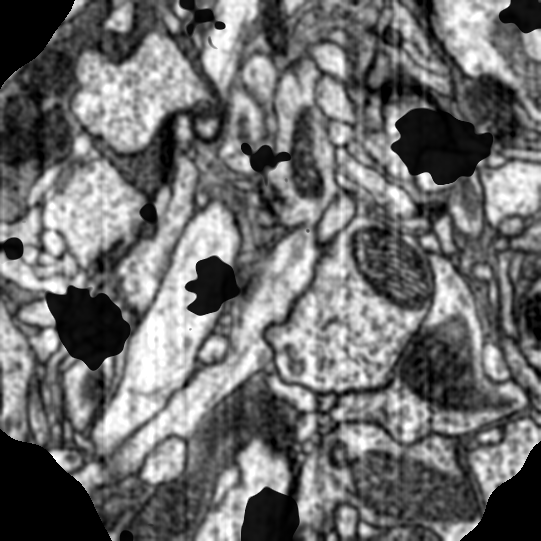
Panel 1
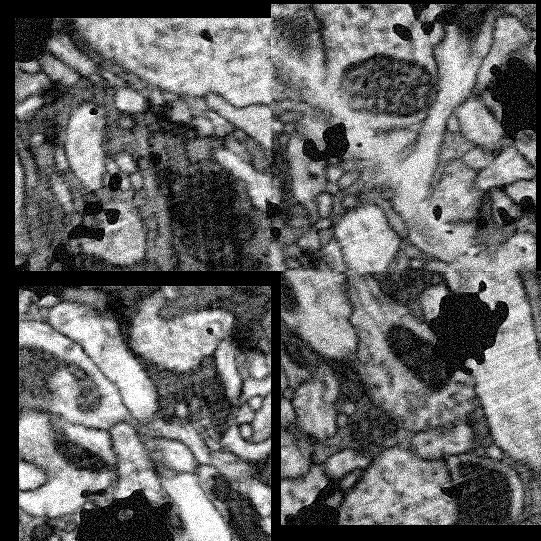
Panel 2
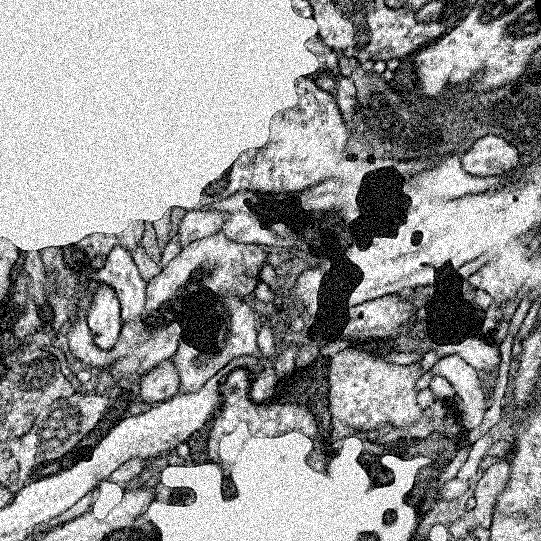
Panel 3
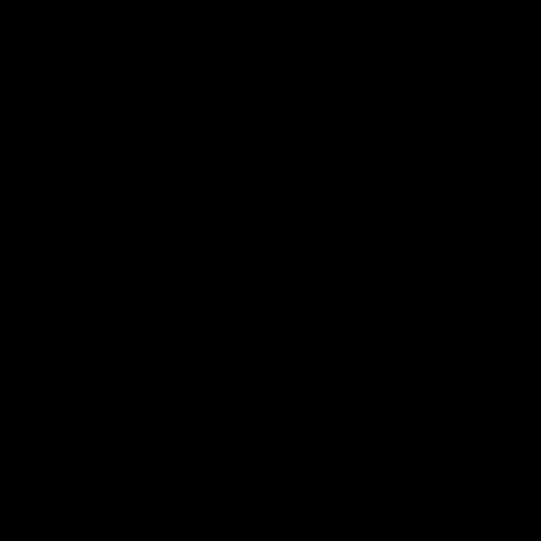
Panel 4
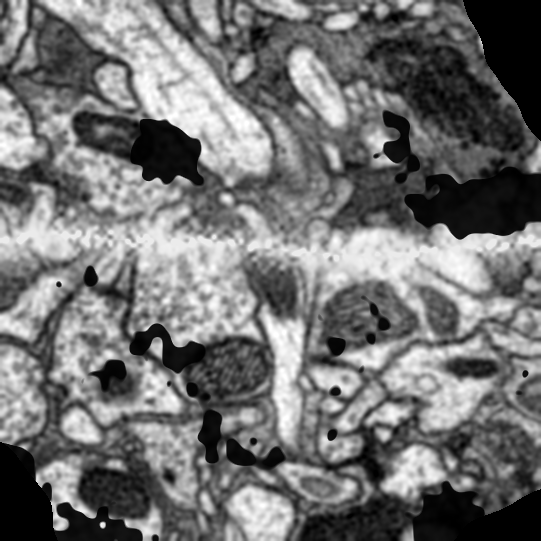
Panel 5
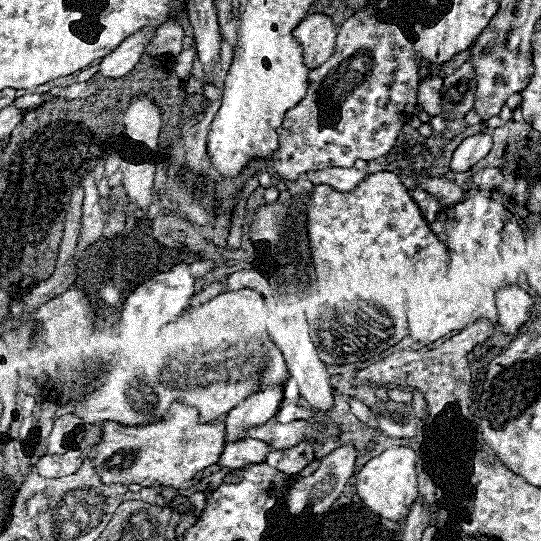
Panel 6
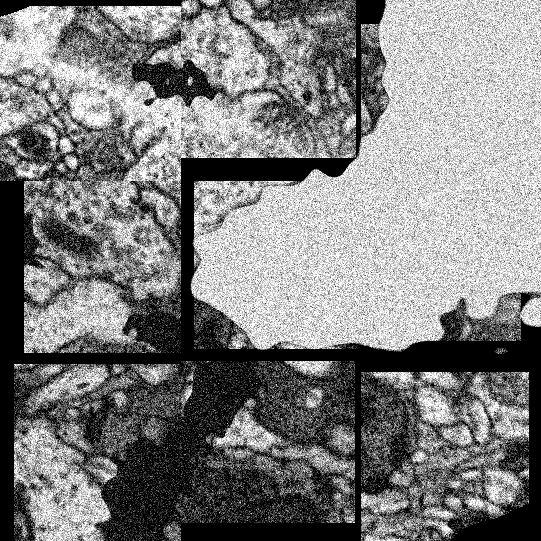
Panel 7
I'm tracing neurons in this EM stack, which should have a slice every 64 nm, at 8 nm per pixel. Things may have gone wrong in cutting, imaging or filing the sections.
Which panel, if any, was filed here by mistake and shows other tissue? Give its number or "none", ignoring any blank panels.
none

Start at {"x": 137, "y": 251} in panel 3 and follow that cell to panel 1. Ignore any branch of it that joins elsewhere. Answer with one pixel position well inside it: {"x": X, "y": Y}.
{"x": 341, "y": 134}

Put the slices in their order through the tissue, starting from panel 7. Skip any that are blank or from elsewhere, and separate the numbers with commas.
7, 6, 5, 2, 3, 1

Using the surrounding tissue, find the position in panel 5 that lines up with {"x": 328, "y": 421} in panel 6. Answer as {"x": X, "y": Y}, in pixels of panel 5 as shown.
{"x": 292, "y": 433}

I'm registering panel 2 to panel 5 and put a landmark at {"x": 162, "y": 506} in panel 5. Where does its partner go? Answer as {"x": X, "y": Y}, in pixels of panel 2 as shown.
{"x": 284, "y": 196}

